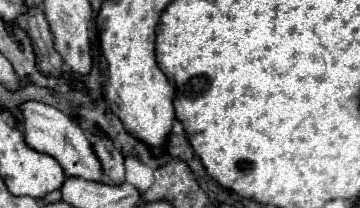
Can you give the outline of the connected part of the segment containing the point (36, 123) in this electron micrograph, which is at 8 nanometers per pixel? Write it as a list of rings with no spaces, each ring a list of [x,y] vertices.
[[[25,102],[21,104],[23,110],[23,132],[25,132],[25,142],[39,152],[45,152],[49,156],[53,156],[63,172],[67,176],[79,176],[85,180],[99,180],[103,182],[103,166],[99,164],[99,158],[95,156],[95,150],[91,146],[91,142],[87,140],[87,136],[83,134],[83,130],[79,128],[79,124],[63,114],[61,110],[41,104],[41,102]]]

